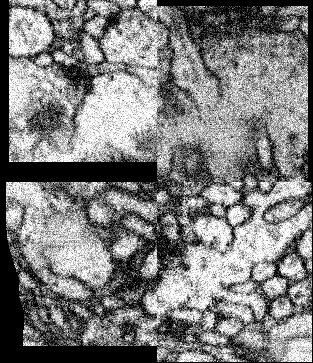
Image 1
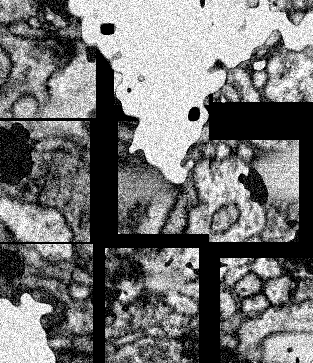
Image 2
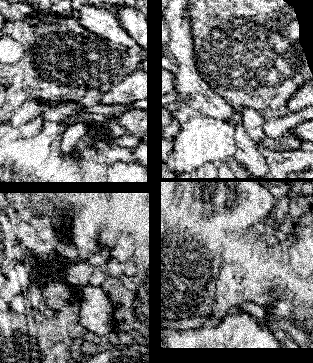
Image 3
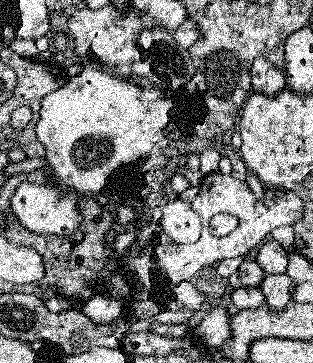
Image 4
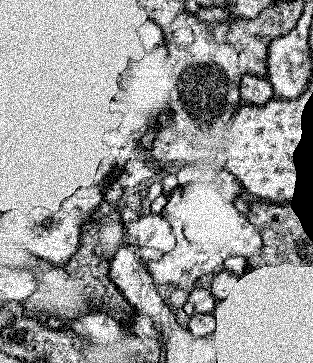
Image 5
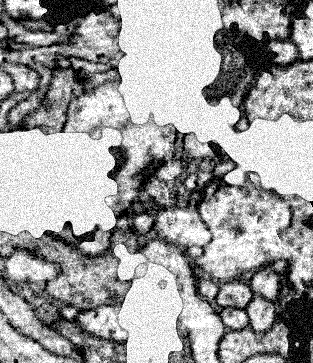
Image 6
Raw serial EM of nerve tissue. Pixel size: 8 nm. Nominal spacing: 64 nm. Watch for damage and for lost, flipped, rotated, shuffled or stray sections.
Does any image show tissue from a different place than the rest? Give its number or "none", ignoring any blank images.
3

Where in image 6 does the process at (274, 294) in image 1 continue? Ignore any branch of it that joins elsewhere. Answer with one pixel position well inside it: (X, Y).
(232, 294)

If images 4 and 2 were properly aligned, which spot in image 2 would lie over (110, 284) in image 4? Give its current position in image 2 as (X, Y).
(130, 269)

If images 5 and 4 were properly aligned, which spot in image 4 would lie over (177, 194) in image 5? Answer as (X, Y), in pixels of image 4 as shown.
(202, 184)

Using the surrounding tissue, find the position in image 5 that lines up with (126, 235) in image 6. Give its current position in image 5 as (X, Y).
(97, 250)

